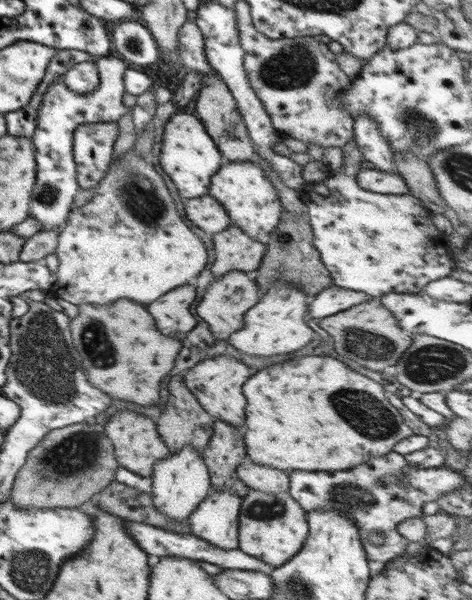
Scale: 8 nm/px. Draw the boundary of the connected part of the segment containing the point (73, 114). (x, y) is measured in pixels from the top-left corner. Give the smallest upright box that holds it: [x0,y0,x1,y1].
[29,54,131,232]

